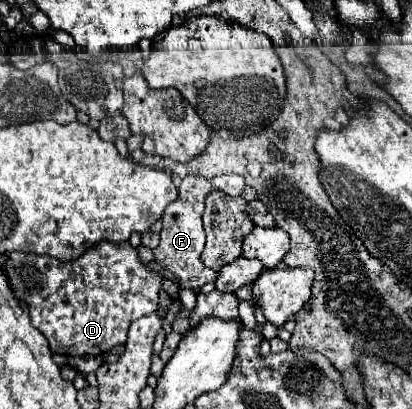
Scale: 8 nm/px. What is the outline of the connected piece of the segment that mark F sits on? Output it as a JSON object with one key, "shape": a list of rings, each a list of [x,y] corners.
{"shape":[[[225,174],[225,176],[213,176],[213,178],[205,178],[205,176],[185,176],[179,182],[179,198],[169,204],[163,212],[163,230],[161,230],[161,244],[153,250],[155,252],[155,260],[159,264],[163,264],[165,270],[177,274],[179,284],[183,288],[201,288],[207,282],[215,282],[217,272],[207,268],[199,256],[203,252],[205,246],[205,230],[201,230],[201,216],[203,216],[203,208],[205,208],[205,198],[209,192],[219,190],[227,196],[239,196],[245,188],[245,178],[237,176],[237,174]]]}

